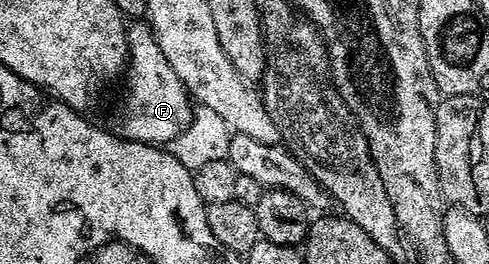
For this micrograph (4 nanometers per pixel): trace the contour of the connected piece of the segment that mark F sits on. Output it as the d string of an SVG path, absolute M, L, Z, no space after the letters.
M144 21L127 28L128 61L126 80L128 79L128 96L124 99L124 108L120 111L119 134L136 143L167 145L186 125L190 125L194 100L182 85L178 73L170 69L170 61L156 40L156 32Z

